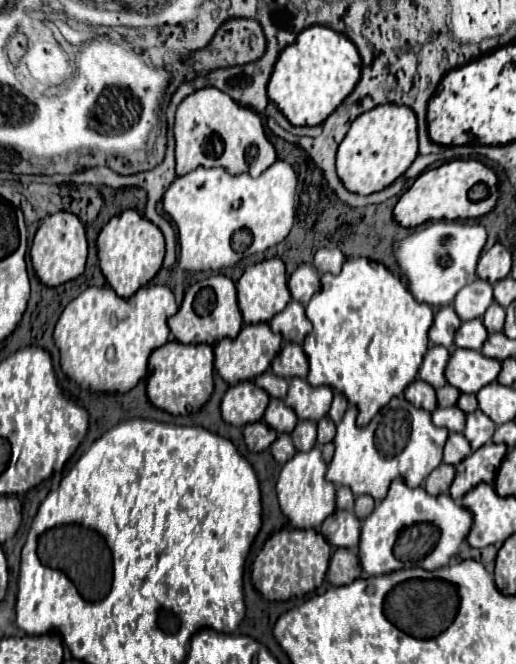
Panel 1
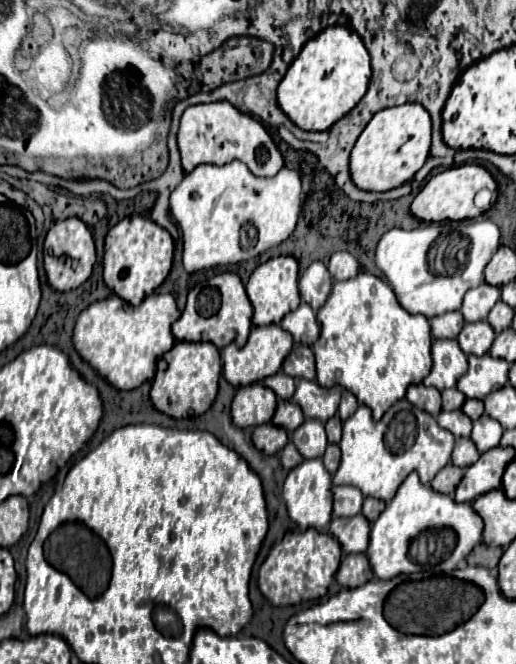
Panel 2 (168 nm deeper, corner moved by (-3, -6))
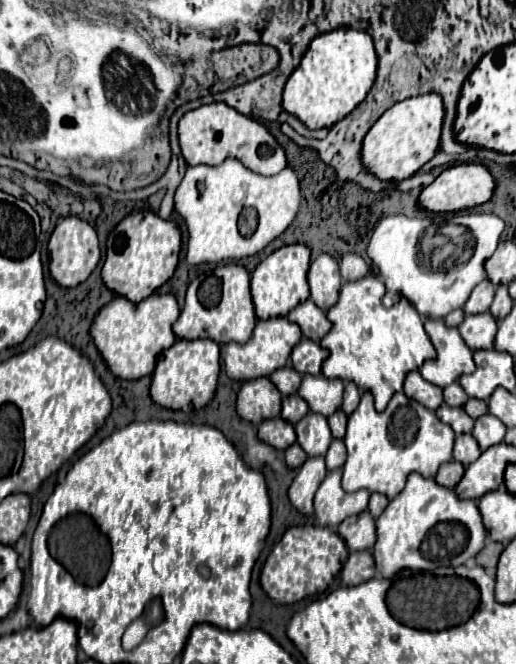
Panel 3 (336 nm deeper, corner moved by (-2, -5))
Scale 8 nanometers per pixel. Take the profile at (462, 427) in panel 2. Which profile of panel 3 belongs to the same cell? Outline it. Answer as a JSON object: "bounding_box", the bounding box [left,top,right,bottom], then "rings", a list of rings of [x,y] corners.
{"bounding_box":[435,404,473,434],"rings":[[[441,404],[435,412],[437,418],[449,424],[455,434],[467,434],[473,430],[473,418],[463,408],[449,408],[447,404]]]}

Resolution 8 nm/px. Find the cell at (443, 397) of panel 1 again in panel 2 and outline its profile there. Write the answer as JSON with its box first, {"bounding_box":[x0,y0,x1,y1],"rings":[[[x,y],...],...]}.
{"bounding_box":[442,387,466,411],"rings":[[[450,387],[450,389],[444,389],[442,391],[442,409],[444,411],[454,411],[454,409],[460,409],[464,405],[466,397],[462,391],[458,391],[456,387]]]}

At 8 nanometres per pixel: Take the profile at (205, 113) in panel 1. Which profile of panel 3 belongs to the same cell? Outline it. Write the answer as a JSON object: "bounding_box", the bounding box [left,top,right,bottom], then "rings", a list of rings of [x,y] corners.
{"bounding_box":[179,102,287,176],"rings":[[[221,102],[205,104],[183,114],[183,118],[179,120],[179,146],[189,166],[215,166],[221,164],[225,158],[237,158],[249,170],[263,176],[279,174],[287,166],[283,148],[277,144],[277,140],[267,132],[263,124]]]}

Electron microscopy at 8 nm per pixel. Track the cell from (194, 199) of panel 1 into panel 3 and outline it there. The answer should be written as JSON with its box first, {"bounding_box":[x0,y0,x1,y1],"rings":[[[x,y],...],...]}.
{"bounding_box":[175,158,301,266],"rings":[[[227,158],[219,166],[207,166],[207,164],[189,166],[183,182],[175,192],[175,210],[185,220],[189,232],[187,262],[195,266],[205,262],[223,262],[253,256],[291,226],[291,222],[299,212],[299,206],[301,206],[301,186],[297,174],[291,168],[283,168],[275,176],[261,176],[245,168],[235,158]]]}

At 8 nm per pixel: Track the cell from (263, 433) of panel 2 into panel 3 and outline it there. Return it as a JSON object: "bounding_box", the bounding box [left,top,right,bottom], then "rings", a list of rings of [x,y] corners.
{"bounding_box":[259,418,295,450],"rings":[[[271,418],[271,420],[265,420],[261,426],[259,426],[259,438],[277,448],[277,450],[285,450],[289,448],[293,442],[295,442],[295,432],[293,432],[293,424],[289,424],[287,420],[281,420],[281,418]]]}

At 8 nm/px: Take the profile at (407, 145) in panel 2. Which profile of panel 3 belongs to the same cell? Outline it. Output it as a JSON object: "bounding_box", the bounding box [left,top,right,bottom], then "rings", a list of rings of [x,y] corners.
{"bounding_box":[361,92,443,182],"rings":[[[433,92],[393,104],[389,110],[383,112],[383,116],[371,126],[371,130],[363,138],[361,146],[363,166],[383,182],[405,180],[413,176],[423,164],[427,164],[435,156],[439,148],[441,120],[443,120],[441,96]]]}

